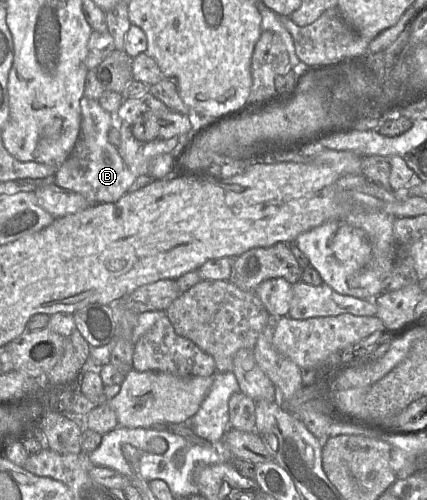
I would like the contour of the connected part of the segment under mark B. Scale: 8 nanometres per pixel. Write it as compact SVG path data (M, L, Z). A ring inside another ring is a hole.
M83 96L80 100L81 126L75 146L54 176L54 183L84 196L93 205L115 203L129 192L137 176L120 156L117 147L108 140L113 116L105 111L99 101Z

